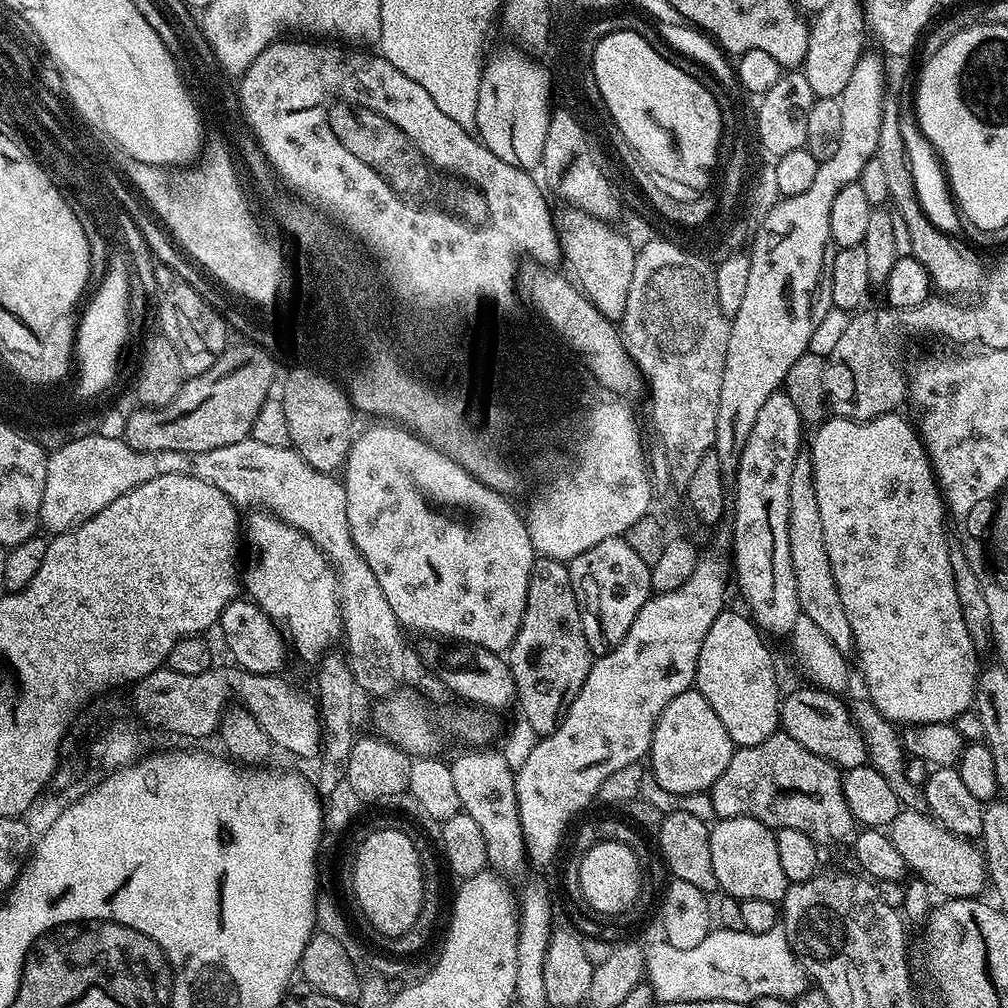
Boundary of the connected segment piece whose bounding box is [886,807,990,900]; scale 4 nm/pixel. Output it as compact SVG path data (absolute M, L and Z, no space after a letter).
M901 807L894 822L886 829L888 839L892 841L894 850L902 854L905 869L912 868L917 877L928 885L933 893L941 892L941 897L966 900L981 895L984 884L989 883L988 865L984 862L983 851L976 848L966 836L956 836L946 830L927 812L919 812L913 808Z

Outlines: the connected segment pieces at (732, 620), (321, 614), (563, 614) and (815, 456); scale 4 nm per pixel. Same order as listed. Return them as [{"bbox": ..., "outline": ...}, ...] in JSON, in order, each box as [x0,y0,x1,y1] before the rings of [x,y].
[{"bbox":[694,612,782,748],"outline":[[[720,612],[718,618],[714,618],[714,626],[706,630],[706,638],[698,654],[694,688],[702,694],[702,698],[706,698],[706,702],[710,702],[710,706],[714,706],[714,714],[718,714],[722,726],[726,726],[726,734],[730,734],[733,745],[749,748],[758,746],[758,742],[766,742],[766,738],[770,738],[780,728],[782,688],[777,683],[776,664],[764,645],[765,637],[761,629],[741,612]]]},{"bbox":[243,510,342,661],"outline":[[[256,510],[251,514],[253,516],[246,520],[246,540],[248,536],[256,551],[256,561],[253,562],[248,577],[245,580],[243,577],[243,587],[244,584],[248,587],[247,595],[276,623],[291,651],[293,648],[304,660],[319,661],[325,653],[330,653],[337,647],[342,636],[340,600],[336,597],[336,572],[309,536],[282,522],[271,512]]]},{"bbox":[506,558,594,737],"outline":[[[538,558],[532,564],[526,610],[506,659],[514,678],[519,715],[533,727],[537,737],[550,735],[568,712],[578,690],[582,690],[582,682],[586,682],[594,663],[582,630],[572,573],[565,561]]]},{"bbox":[812,414,978,726],"outline":[[[836,414],[825,419],[815,429],[812,436],[812,469],[814,470],[814,490],[818,494],[818,514],[822,518],[822,535],[826,537],[826,554],[830,554],[830,570],[834,574],[834,586],[838,586],[838,598],[842,598],[842,610],[850,622],[854,657],[860,663],[860,672],[864,675],[864,684],[868,687],[867,699],[872,701],[886,719],[897,726],[913,724],[943,724],[955,721],[964,711],[973,707],[976,699],[976,677],[978,675],[978,653],[970,642],[970,633],[966,631],[966,622],[962,618],[962,608],[958,606],[958,590],[954,590],[954,574],[950,570],[948,545],[950,536],[944,533],[946,528],[946,509],[944,498],[940,495],[940,486],[936,474],[928,461],[928,451],[921,443],[917,429],[900,417],[900,414],[879,416],[873,420],[845,420]]]}]

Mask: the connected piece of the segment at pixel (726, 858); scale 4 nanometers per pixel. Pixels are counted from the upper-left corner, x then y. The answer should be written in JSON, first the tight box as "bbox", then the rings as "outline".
{"bbox":[708,816,789,902],"outline":[[[749,816],[717,819],[708,833],[708,849],[716,879],[715,887],[721,888],[720,892],[725,897],[738,901],[746,898],[766,898],[766,902],[783,901],[789,882],[786,874],[782,874],[773,829]]]}

